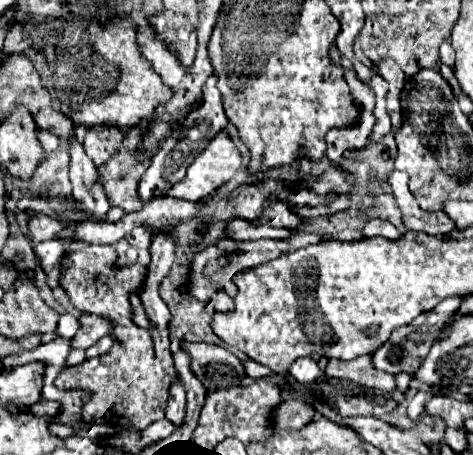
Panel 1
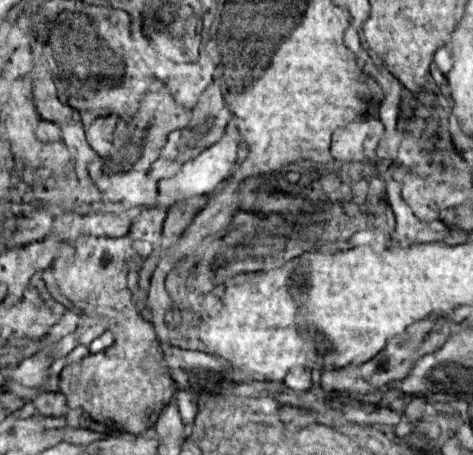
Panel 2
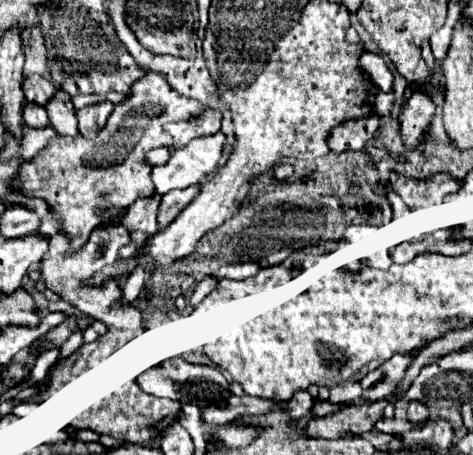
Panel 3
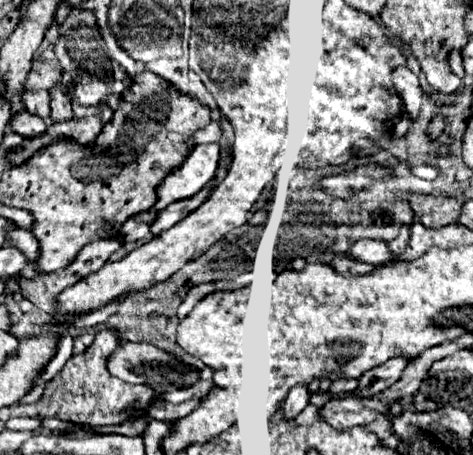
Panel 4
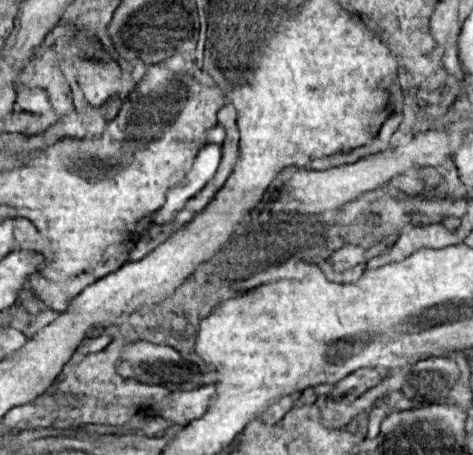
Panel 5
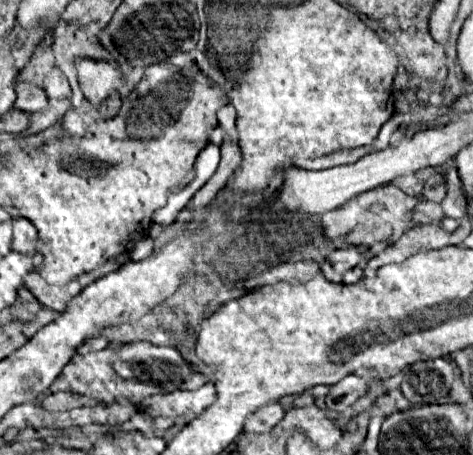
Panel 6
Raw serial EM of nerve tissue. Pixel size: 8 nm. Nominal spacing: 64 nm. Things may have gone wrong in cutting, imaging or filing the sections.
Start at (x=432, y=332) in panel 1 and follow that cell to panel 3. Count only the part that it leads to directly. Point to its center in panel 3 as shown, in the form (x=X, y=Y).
(x=382, y=383)

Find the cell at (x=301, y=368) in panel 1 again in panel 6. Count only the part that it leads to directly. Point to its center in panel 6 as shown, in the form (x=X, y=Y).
(x=263, y=421)

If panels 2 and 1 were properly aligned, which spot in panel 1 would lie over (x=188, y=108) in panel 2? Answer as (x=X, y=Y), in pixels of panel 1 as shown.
(x=182, y=115)

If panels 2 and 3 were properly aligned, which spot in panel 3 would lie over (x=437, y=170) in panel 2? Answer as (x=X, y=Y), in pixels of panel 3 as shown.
(x=431, y=160)

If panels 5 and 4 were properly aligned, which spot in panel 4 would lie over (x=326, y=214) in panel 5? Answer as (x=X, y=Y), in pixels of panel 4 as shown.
(x=332, y=214)

